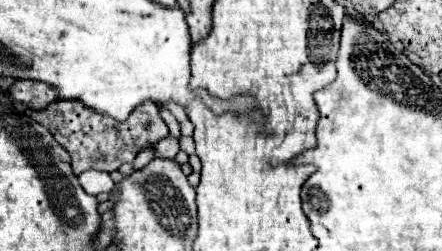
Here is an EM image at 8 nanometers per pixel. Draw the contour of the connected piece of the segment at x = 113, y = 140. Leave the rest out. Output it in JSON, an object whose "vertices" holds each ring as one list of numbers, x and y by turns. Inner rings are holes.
{"vertices":[[54,101,42,111,28,111,32,119,36,119,40,125,44,125,52,131,56,141,70,153,72,157,72,171,74,175,84,173,86,169,98,169,98,171,116,171,122,163,134,161,136,153,140,149,146,149,148,145,154,145,162,137,168,135,168,127,162,121,156,103,144,101,134,109,134,115,128,117,124,123,108,121,104,115,96,113,94,109,82,105,80,101],[46,113,46,119,44,119]]}

